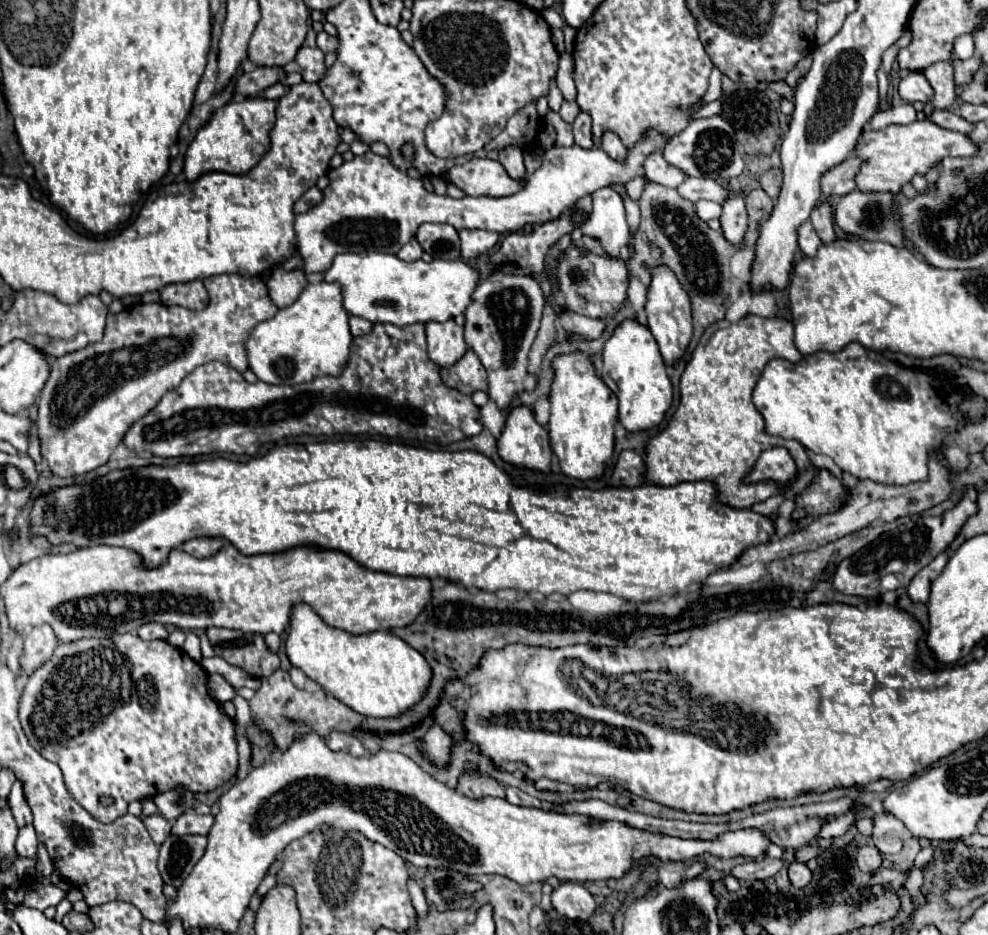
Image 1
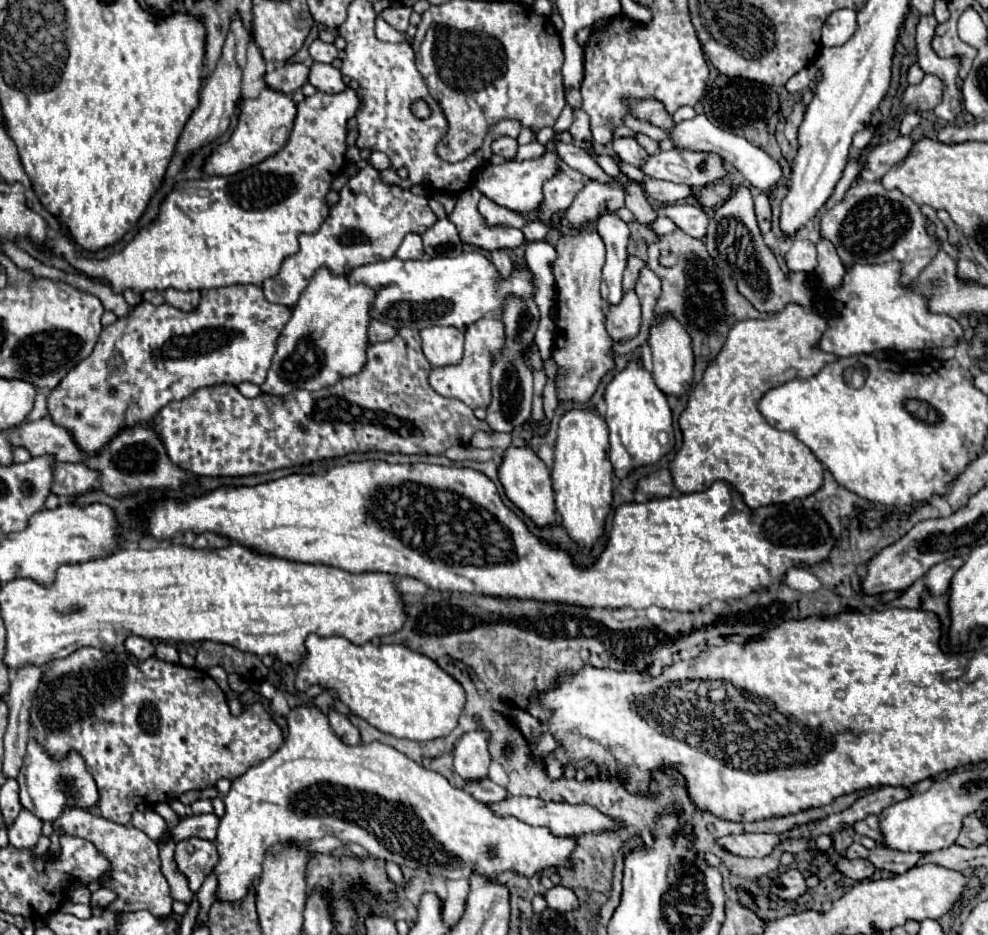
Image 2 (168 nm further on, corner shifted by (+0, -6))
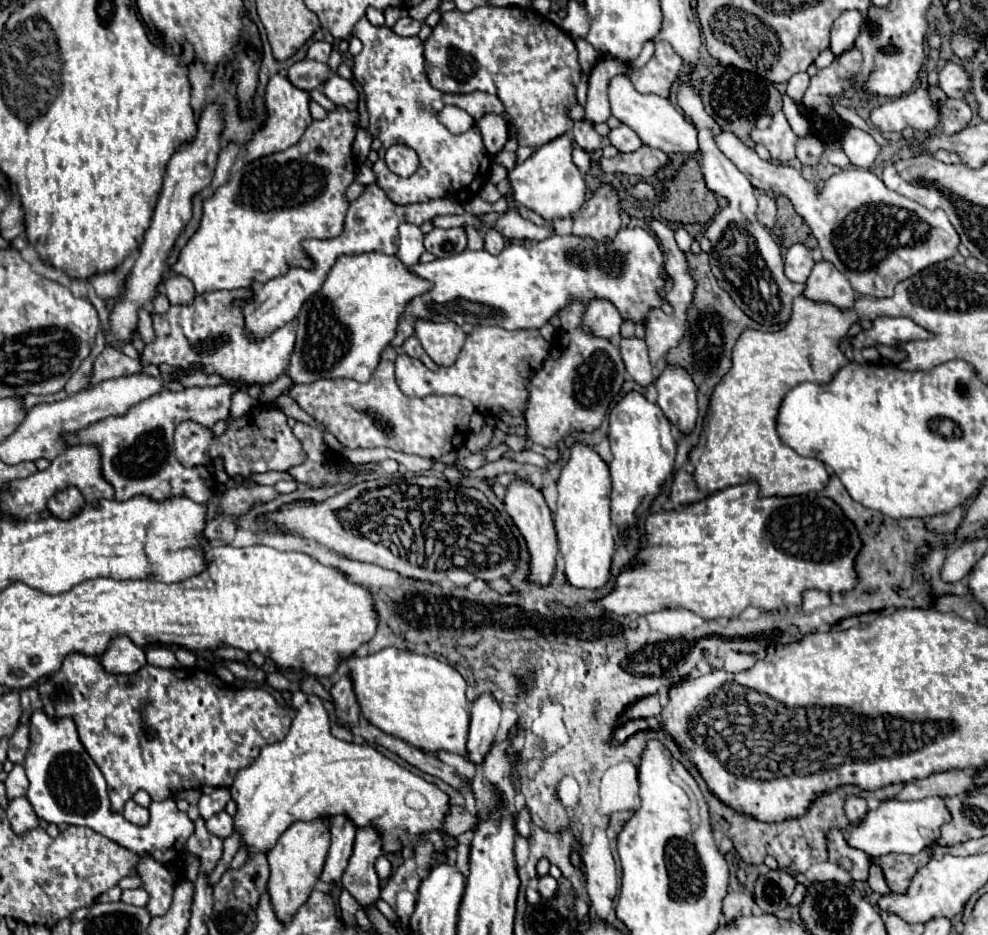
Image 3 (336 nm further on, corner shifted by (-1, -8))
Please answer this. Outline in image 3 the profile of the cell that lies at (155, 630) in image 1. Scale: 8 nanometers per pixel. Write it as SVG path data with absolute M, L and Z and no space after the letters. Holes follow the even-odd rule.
M119 636L119 640L113 640L99 662L103 664L103 668L115 674L133 674L147 664L145 650L135 646L127 636Z

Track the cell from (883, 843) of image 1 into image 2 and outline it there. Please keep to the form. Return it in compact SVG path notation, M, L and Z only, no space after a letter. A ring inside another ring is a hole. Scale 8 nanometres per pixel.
M866 816L862 822L856 822L854 824L854 830L858 832L858 834L864 834L864 836L868 836L868 838L872 838L872 840L876 840L878 844L882 842L882 834L880 834L880 824L878 824L878 818L876 816Z

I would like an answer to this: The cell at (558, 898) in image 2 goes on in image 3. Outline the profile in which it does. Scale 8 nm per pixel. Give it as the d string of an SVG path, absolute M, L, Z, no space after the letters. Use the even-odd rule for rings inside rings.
M551 876L539 878L539 894L541 894L545 900L551 900L551 898L557 894L557 880L551 878Z

